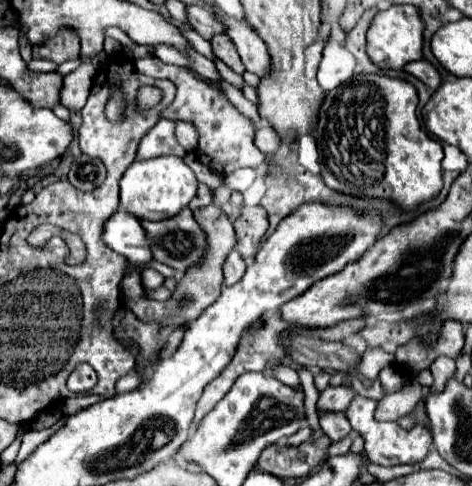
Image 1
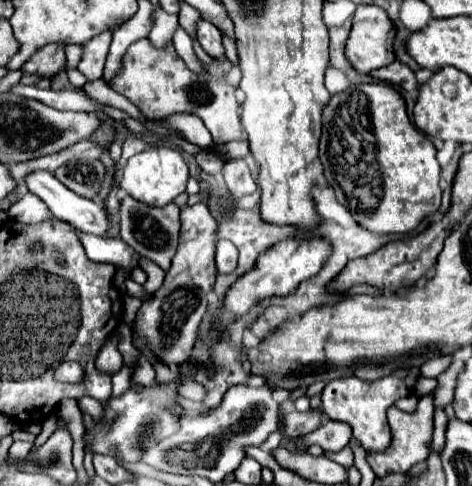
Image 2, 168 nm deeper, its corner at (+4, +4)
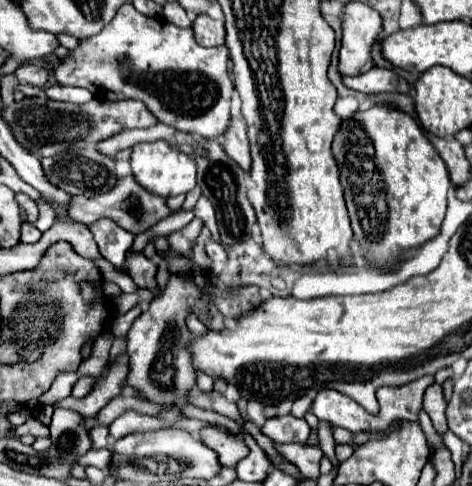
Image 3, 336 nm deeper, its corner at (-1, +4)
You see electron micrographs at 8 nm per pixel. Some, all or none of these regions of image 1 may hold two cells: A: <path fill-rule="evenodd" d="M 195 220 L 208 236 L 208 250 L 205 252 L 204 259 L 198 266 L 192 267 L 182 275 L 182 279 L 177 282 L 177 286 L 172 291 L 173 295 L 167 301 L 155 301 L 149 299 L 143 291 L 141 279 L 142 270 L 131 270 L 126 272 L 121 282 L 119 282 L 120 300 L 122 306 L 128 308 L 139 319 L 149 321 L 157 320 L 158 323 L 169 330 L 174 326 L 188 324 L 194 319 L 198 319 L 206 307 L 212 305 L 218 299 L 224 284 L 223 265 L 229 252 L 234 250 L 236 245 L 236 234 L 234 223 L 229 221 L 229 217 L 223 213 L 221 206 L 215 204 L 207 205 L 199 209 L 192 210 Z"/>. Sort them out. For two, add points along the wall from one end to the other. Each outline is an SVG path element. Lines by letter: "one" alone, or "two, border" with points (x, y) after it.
A: one

